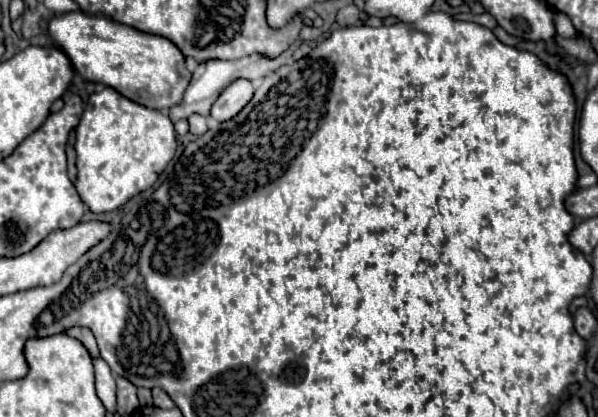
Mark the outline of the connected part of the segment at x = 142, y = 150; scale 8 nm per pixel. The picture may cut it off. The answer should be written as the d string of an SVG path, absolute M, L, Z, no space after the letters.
M113 88L91 94L77 126L77 180L75 188L95 214L121 208L129 198L151 188L175 156L173 122L159 110L127 100Z

